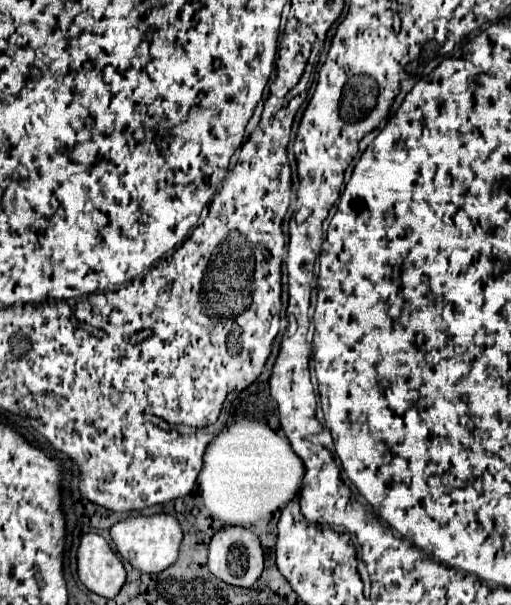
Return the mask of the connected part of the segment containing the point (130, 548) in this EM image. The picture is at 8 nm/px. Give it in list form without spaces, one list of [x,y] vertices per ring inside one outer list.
[[[155,514],[155,516],[129,516],[125,520],[119,520],[115,526],[111,526],[111,538],[119,550],[119,554],[139,572],[161,572],[169,568],[177,560],[179,544],[183,538],[181,526],[175,516],[171,514]]]

